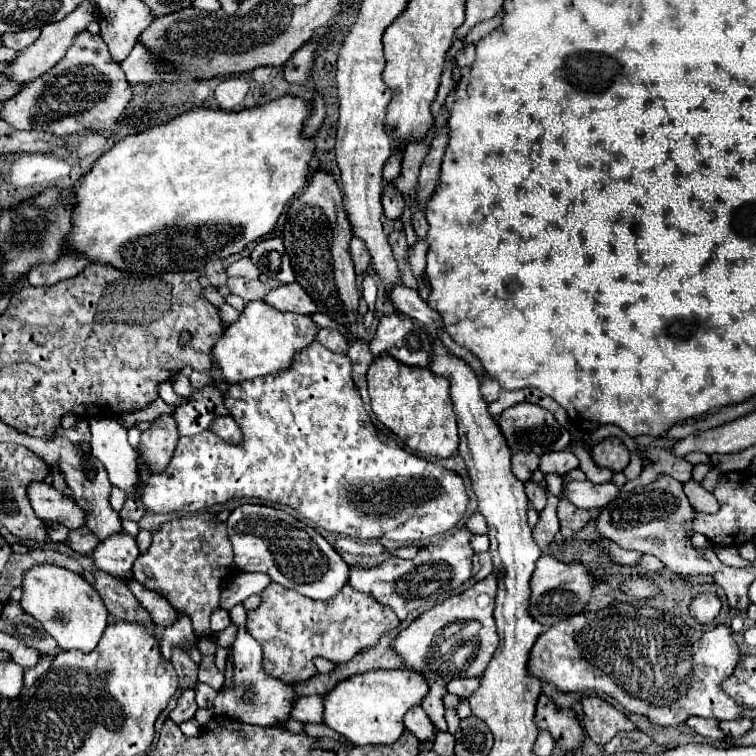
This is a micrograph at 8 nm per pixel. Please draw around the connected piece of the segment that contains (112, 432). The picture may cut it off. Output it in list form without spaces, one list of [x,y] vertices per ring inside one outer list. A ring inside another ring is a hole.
[[[115,418],[91,420],[93,456],[99,458],[109,474],[109,482],[127,496],[137,488],[137,450],[127,442],[127,430]]]

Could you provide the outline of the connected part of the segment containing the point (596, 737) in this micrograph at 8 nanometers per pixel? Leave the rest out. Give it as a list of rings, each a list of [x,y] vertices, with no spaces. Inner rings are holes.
[[[583,698],[583,726],[595,744],[607,744],[619,732],[639,730],[625,712],[601,698]]]

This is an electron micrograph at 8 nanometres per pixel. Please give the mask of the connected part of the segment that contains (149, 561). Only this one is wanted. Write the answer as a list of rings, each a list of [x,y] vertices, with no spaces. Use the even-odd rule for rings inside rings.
[[[203,512],[175,518],[153,532],[153,542],[145,554],[135,560],[133,578],[147,590],[161,592],[175,610],[191,616],[193,630],[209,636],[209,616],[219,608],[219,584],[233,574],[233,550],[225,532],[225,522],[215,522],[215,514]]]

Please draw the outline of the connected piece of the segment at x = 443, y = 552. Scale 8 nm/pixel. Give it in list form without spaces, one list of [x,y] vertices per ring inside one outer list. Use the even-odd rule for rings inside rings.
[[[461,526],[455,534],[423,546],[411,560],[391,556],[389,560],[373,568],[349,566],[349,586],[353,586],[357,592],[367,592],[375,596],[381,604],[391,606],[391,610],[397,614],[399,620],[405,620],[413,610],[443,600],[441,596],[447,596],[449,592],[453,592],[455,588],[459,588],[469,580],[471,560],[475,554],[469,544],[471,536],[473,536],[471,530],[467,526]]]

